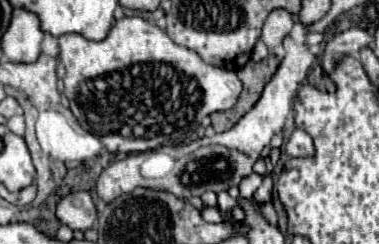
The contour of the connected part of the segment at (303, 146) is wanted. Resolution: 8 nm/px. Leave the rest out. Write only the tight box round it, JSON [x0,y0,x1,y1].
[286,128,314,158]

